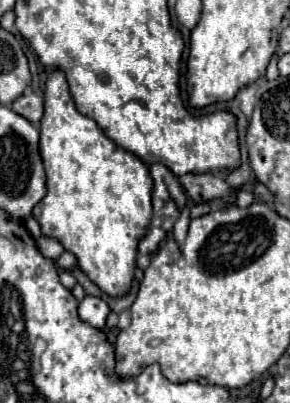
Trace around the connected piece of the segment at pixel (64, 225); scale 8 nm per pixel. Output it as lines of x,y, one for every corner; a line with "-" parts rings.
61,69
47,77
45,115
39,131
47,195
35,205
33,217
41,225
41,235
57,239
65,251
73,253
79,267
101,291
107,295
127,293
133,281
137,243
153,215
149,167
117,147
93,119
77,111

